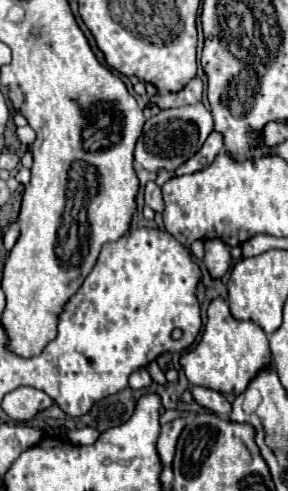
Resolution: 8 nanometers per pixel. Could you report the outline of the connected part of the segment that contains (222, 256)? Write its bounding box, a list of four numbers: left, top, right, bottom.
[204,239,232,277]

